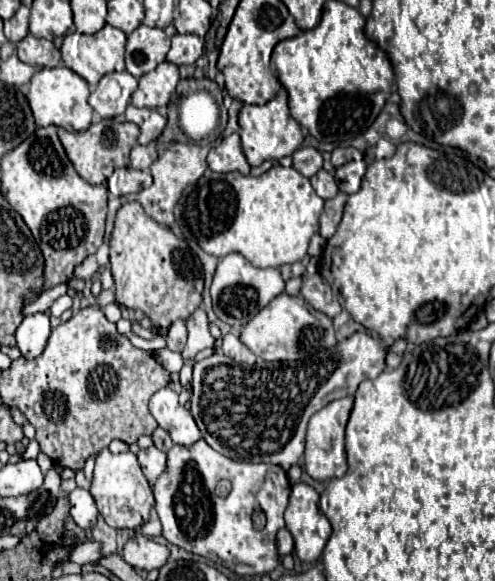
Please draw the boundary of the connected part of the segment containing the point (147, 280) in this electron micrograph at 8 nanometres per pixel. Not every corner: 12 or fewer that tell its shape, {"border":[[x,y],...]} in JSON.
{"border":[[138,202],[116,214],[116,302],[156,326],[202,304],[198,256]]}

